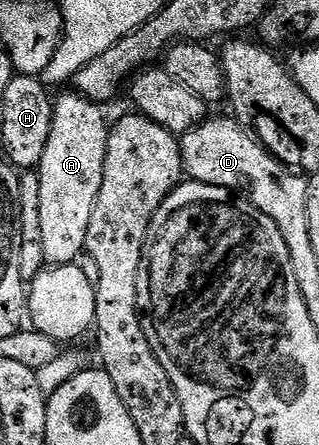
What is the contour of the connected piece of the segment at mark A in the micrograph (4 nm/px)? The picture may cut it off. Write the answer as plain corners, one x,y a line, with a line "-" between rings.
82,95
56,96
51,137
39,168
39,221
43,225
43,253
49,265
73,265
85,249
87,225
103,185
110,124
100,106

